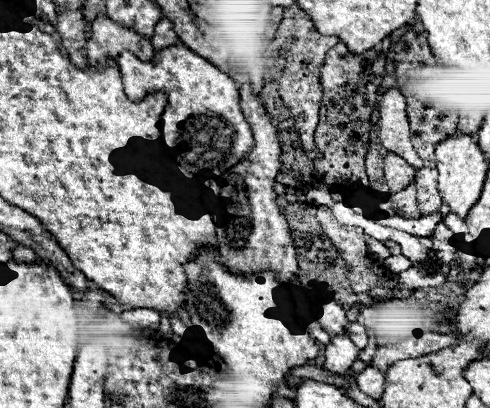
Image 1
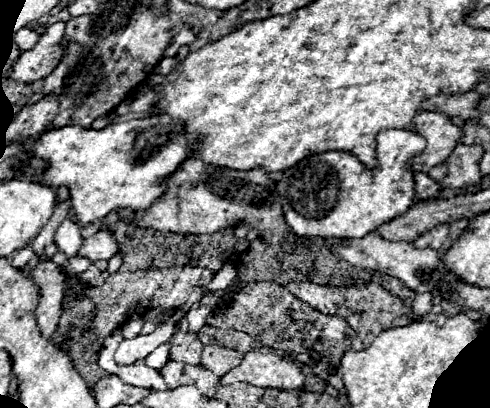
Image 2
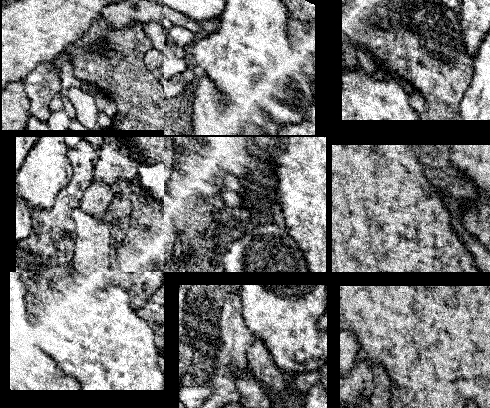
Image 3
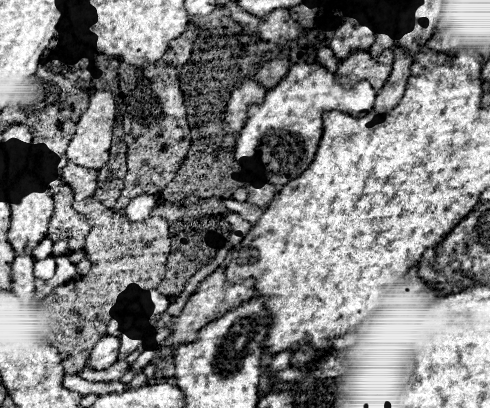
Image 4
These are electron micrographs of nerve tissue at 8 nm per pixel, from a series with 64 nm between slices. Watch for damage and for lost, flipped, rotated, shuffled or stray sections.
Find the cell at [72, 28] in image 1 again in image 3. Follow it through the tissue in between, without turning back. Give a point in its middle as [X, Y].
[379, 401]

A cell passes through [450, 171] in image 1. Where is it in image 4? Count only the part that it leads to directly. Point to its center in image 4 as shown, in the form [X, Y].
[30, 206]

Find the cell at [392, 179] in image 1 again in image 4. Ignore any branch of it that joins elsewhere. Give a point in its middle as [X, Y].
[83, 183]

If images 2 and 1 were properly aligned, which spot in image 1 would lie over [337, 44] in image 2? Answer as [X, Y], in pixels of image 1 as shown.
[62, 176]

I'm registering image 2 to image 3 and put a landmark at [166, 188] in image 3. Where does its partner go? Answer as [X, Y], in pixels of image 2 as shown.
[212, 275]

